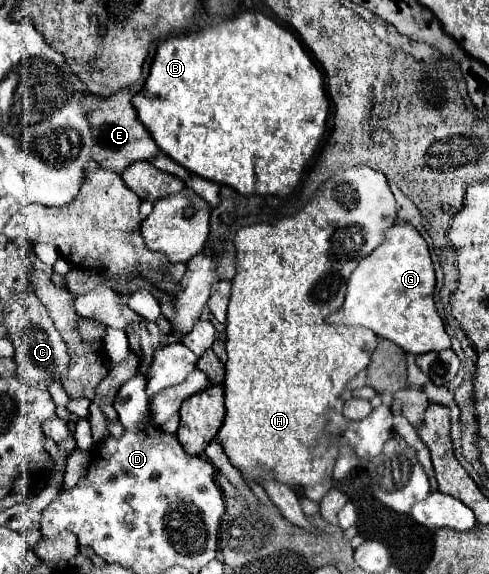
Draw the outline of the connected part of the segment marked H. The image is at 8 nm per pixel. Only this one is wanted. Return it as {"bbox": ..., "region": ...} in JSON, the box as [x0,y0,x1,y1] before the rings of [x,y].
{"bbox":[219,166,397,486],"region":[[[353,166],[353,168],[341,168],[337,170],[327,182],[323,182],[317,192],[313,194],[313,198],[305,204],[303,210],[299,210],[295,216],[291,218],[278,218],[271,222],[257,223],[253,226],[245,226],[239,230],[239,234],[235,236],[233,244],[235,244],[235,262],[237,262],[237,274],[231,280],[231,300],[229,300],[229,308],[227,308],[227,372],[225,372],[225,422],[219,430],[219,438],[223,440],[225,452],[231,460],[231,464],[235,468],[239,468],[241,472],[245,472],[251,480],[257,480],[261,476],[261,472],[271,472],[275,474],[275,478],[287,486],[311,486],[317,484],[325,478],[331,476],[333,472],[333,464],[335,458],[339,454],[339,446],[349,444],[355,454],[359,458],[371,458],[377,456],[385,444],[385,440],[389,438],[389,434],[393,432],[391,428],[391,414],[389,418],[365,418],[361,422],[345,422],[341,408],[343,408],[343,398],[341,392],[345,388],[345,384],[363,368],[367,368],[369,364],[369,356],[377,346],[377,336],[369,330],[369,328],[361,328],[361,326],[337,326],[337,324],[329,324],[325,320],[325,316],[329,316],[333,310],[339,308],[339,304],[345,302],[345,292],[347,292],[347,280],[351,276],[351,272],[357,268],[359,260],[369,256],[383,240],[385,240],[385,230],[389,230],[395,224],[397,218],[397,206],[395,206],[395,196],[389,188],[389,182],[385,178],[385,174],[371,170],[369,166]]]}

